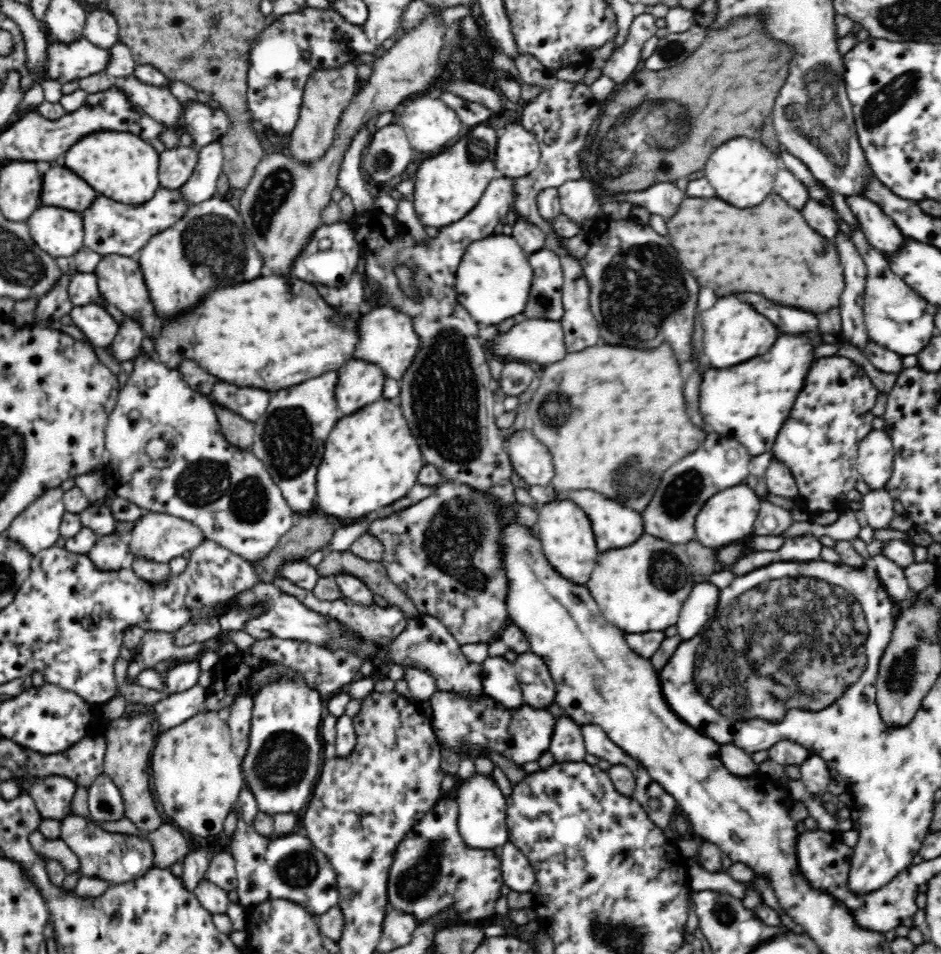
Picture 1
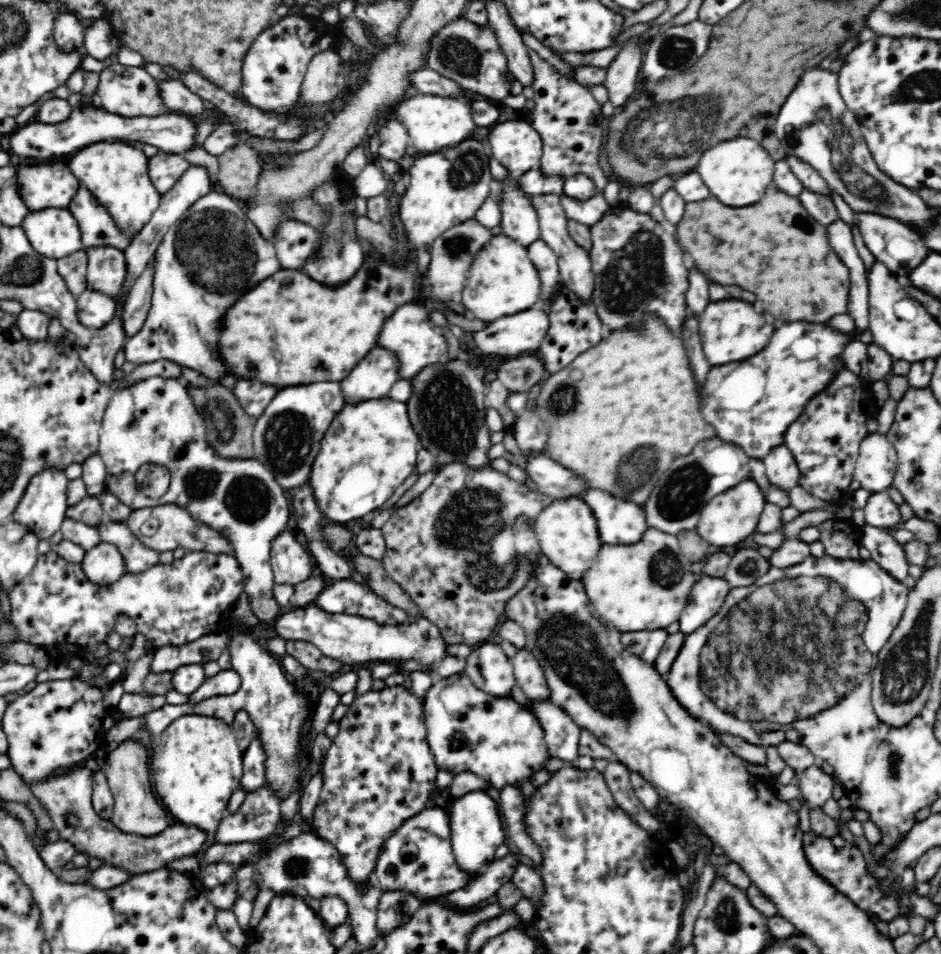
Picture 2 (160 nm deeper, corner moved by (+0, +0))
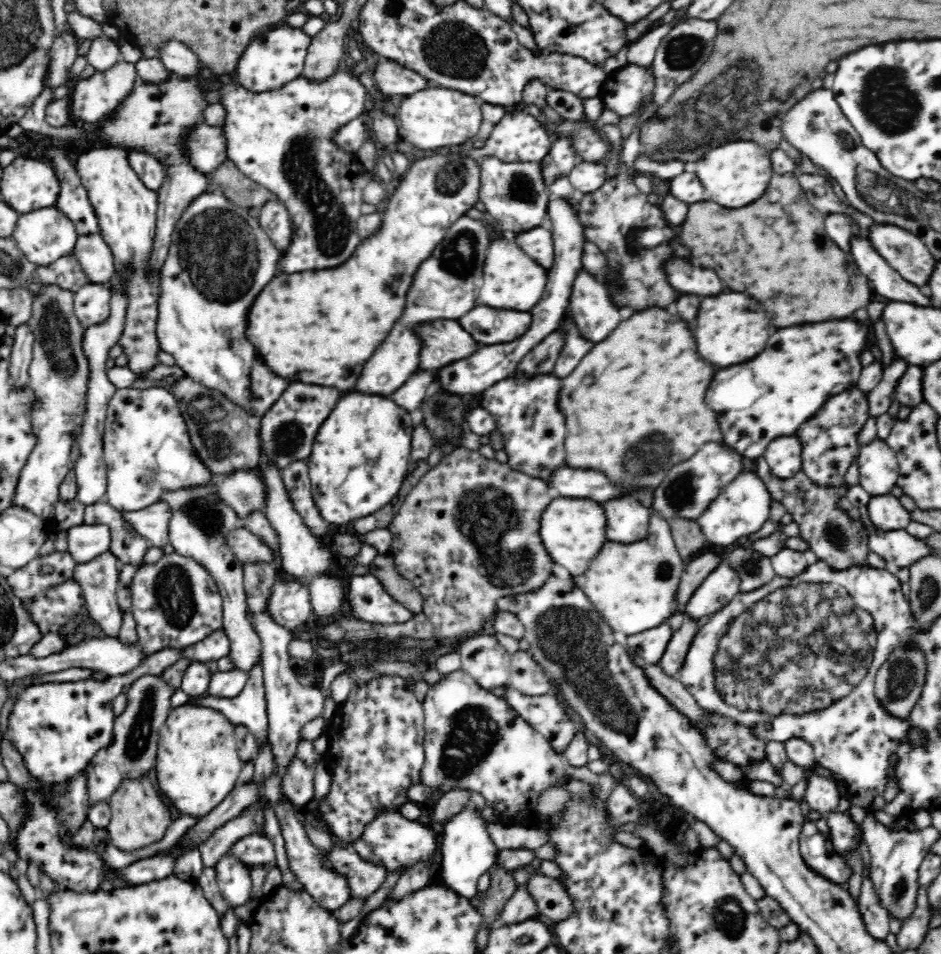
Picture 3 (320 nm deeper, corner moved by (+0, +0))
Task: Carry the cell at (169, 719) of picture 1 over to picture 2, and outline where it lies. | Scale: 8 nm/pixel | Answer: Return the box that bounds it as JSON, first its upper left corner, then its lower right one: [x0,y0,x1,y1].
[189,670,241,702]

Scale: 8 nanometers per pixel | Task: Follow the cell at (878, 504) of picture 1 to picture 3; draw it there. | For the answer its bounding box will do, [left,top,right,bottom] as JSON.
[867,495,910,531]

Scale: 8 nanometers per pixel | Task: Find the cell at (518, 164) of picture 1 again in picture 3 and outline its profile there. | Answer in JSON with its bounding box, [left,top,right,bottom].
[461,107,553,162]

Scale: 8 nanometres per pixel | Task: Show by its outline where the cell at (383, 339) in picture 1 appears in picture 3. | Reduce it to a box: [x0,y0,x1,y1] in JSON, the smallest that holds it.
[417,320,480,368]

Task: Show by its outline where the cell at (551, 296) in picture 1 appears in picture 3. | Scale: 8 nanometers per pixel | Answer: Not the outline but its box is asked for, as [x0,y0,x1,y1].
[510,224,555,270]

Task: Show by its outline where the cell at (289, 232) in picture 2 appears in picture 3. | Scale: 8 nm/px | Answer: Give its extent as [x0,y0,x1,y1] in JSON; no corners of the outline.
[257,199,292,251]

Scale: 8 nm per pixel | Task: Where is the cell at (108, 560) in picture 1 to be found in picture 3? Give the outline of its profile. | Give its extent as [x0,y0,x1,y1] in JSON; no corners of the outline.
[72,551,123,638]

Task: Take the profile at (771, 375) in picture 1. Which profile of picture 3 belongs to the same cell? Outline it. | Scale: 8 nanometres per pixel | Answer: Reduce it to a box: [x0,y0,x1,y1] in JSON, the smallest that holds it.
[706,318,870,458]

